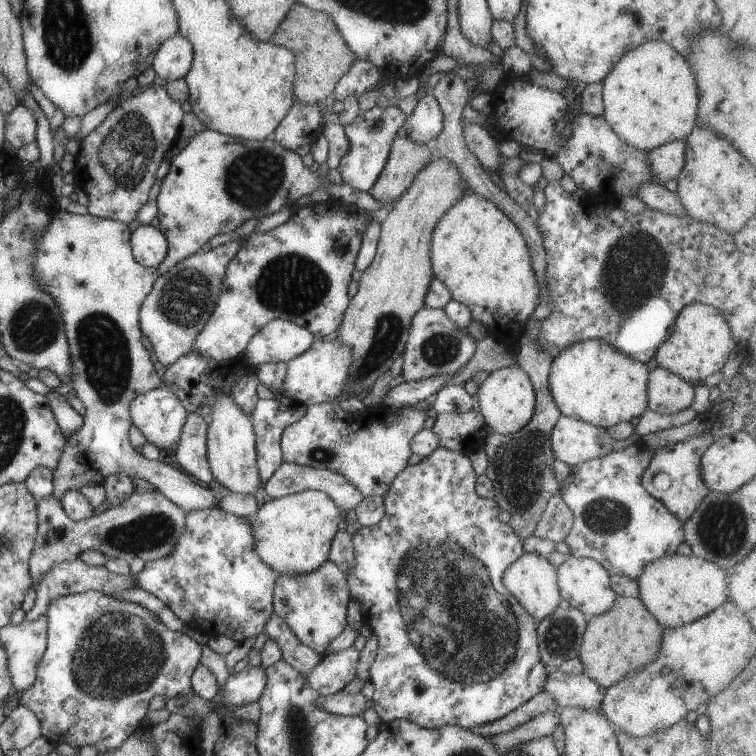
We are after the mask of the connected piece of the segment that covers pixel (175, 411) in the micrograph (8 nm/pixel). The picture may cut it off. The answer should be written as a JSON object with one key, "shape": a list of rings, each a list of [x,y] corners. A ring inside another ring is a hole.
{"shape":[[[163,386],[135,397],[130,411],[132,423],[160,451],[176,448],[189,414],[183,402]]]}

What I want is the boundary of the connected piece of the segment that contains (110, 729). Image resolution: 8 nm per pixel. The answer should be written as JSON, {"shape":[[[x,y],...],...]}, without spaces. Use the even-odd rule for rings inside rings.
{"shape":[[[87,591],[84,593],[75,593],[53,599],[47,607],[44,614],[47,618],[47,648],[43,658],[40,660],[37,669],[37,680],[31,688],[28,688],[19,698],[19,705],[25,705],[38,720],[40,720],[42,735],[53,745],[68,744],[70,747],[81,748],[84,745],[92,744],[97,746],[106,746],[106,738],[118,736],[118,742],[110,748],[119,748],[134,732],[141,729],[140,722],[149,712],[149,703],[155,696],[164,696],[166,700],[175,697],[188,698],[195,695],[192,685],[192,676],[199,666],[202,648],[198,642],[189,638],[182,631],[170,630],[163,624],[158,616],[138,604],[115,598],[114,595],[104,595],[99,591]]]}

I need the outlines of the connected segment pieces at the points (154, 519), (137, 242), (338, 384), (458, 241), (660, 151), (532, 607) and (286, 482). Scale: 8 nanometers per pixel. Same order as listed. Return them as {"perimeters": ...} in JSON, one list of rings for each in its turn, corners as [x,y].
{"perimeters":[[[[160,491],[133,493],[123,504],[112,506],[102,514],[94,514],[82,521],[71,520],[54,495],[37,500],[37,536],[29,561],[36,591],[40,576],[48,573],[54,563],[74,561],[86,550],[99,551],[109,559],[122,559],[130,563],[134,558],[154,561],[170,556],[176,549],[184,530],[187,514]]],[[[140,225],[131,234],[131,250],[134,259],[145,268],[156,269],[169,250],[164,232],[151,225]]],[[[333,337],[315,340],[311,348],[287,363],[287,372],[283,381],[283,390],[280,396],[268,386],[260,383],[257,387],[259,399],[276,399],[285,397],[294,404],[309,407],[324,401],[339,401],[343,385],[349,376],[352,360],[351,348],[338,342]]],[[[469,191],[438,222],[431,236],[431,264],[434,277],[450,290],[454,301],[464,304],[471,311],[473,320],[487,328],[491,342],[501,342],[518,352],[519,338],[529,317],[540,304],[541,289],[530,250],[510,218],[492,202]]],[[[685,140],[671,141],[647,154],[653,180],[666,183],[676,179],[685,164]]],[[[525,552],[518,560],[510,564],[504,572],[503,584],[537,622],[554,613],[563,600],[558,587],[557,568],[550,564],[548,556],[544,557],[536,552]]],[[[287,461],[280,464],[264,486],[268,496],[274,499],[309,489],[323,491],[344,513],[354,509],[364,498],[350,482],[336,472]]]]}

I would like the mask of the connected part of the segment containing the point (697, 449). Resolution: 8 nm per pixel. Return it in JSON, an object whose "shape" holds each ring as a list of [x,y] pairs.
{"shape":[[[709,431],[682,442],[666,444],[654,451],[650,465],[643,473],[643,488],[654,499],[660,500],[683,524],[693,516],[704,496],[710,492],[702,477],[701,459],[713,441],[712,432]]]}

